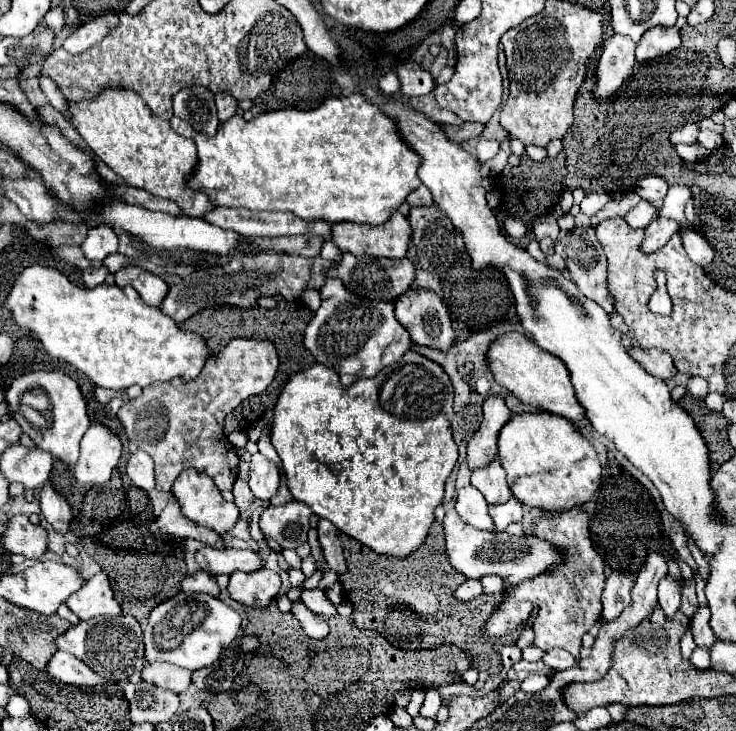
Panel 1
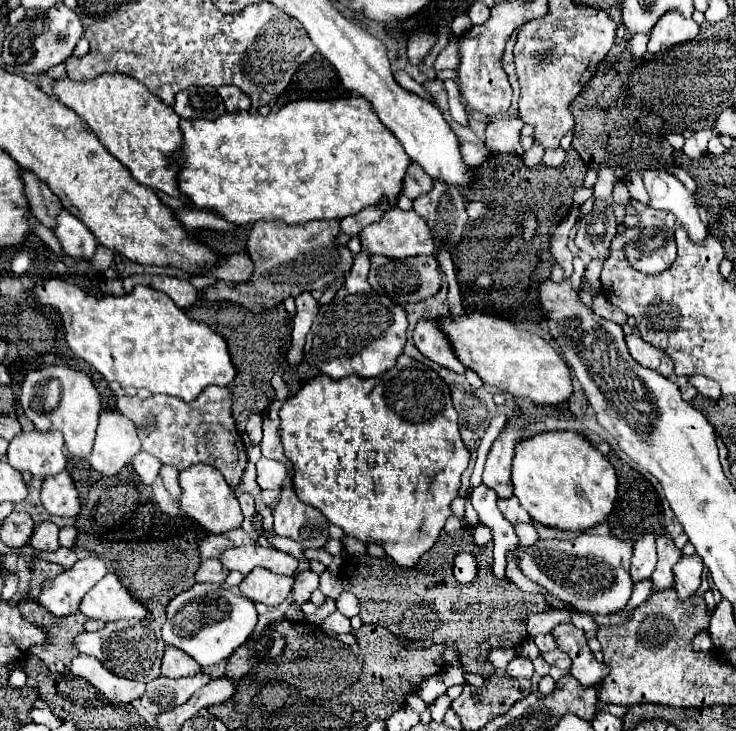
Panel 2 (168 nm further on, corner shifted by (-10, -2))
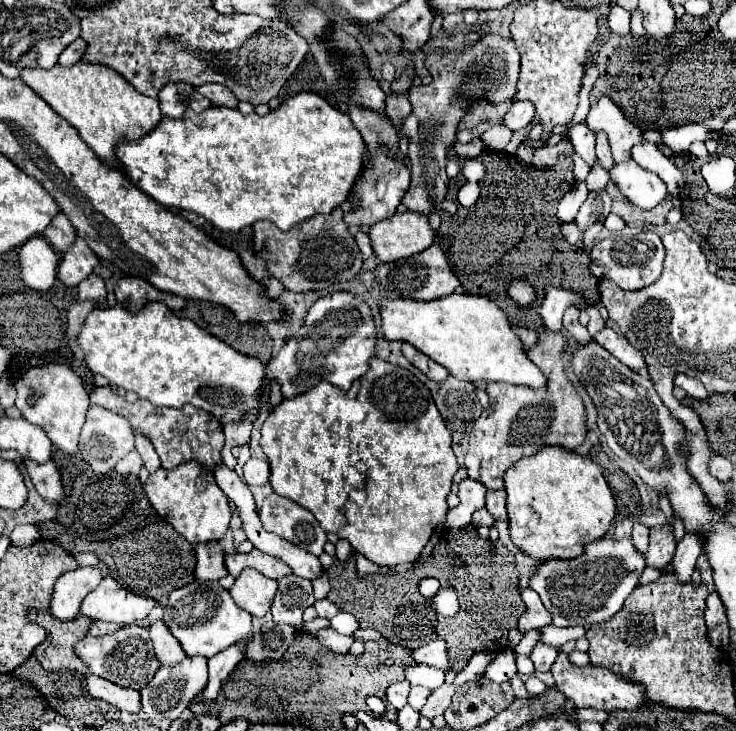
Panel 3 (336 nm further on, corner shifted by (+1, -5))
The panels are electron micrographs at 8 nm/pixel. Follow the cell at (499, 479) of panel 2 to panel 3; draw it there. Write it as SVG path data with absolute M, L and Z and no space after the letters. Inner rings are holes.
M544 332L538 344L526 348L526 356L548 378L544 388L532 390L528 386L514 386L504 382L488 382L486 392L490 406L482 410L470 432L470 446L466 452L468 476L480 480L488 490L504 488L504 474L518 460L536 454L542 446L562 446L574 450L586 438L586 408L574 384L566 376L562 354L568 350L568 338L564 334Z

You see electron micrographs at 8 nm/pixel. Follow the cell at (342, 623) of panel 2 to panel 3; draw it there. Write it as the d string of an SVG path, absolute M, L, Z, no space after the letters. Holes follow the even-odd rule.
M334 628L320 630L318 640L320 640L320 644L324 644L326 648L330 648L336 654L348 654L350 646L354 644L354 636L342 636Z

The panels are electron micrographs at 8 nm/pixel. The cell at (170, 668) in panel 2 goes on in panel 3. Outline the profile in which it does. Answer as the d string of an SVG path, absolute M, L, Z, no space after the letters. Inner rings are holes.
M156 620L156 624L150 626L150 638L160 664L176 664L186 656L180 642L172 636L164 620Z

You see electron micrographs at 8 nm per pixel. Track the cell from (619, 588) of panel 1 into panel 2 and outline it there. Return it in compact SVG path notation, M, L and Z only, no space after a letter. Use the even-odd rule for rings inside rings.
M643 535L633 547L633 559L631 559L631 581L637 585L643 579L651 577L651 571L655 569L657 563L657 553L655 553L655 537L653 535Z

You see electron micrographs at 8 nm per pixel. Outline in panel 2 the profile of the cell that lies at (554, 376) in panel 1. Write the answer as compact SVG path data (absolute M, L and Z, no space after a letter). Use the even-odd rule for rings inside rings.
M469 313L463 315L457 323L443 317L443 331L453 343L457 359L473 369L485 383L495 385L503 393L509 393L517 399L539 403L539 405L565 405L573 397L573 381L567 363L561 355L539 335L515 329L515 325L507 319Z

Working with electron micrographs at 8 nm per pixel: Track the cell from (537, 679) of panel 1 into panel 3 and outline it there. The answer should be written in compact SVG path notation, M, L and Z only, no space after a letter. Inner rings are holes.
M530 676L530 678L526 680L526 690L530 692L530 696L540 696L540 694L544 694L546 684L544 684L542 680L538 680L536 676Z

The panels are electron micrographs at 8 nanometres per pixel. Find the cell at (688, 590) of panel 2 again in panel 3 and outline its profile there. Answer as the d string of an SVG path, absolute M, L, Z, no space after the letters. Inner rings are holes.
M686 532L684 538L676 546L676 554L672 558L674 572L682 582L690 582L690 576L696 568L696 560L704 550L704 536L700 532Z

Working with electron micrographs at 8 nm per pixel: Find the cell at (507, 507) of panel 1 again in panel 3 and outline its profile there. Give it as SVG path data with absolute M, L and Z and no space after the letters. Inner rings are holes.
M488 490L486 492L486 510L496 520L508 520L508 516L506 516L506 490Z

